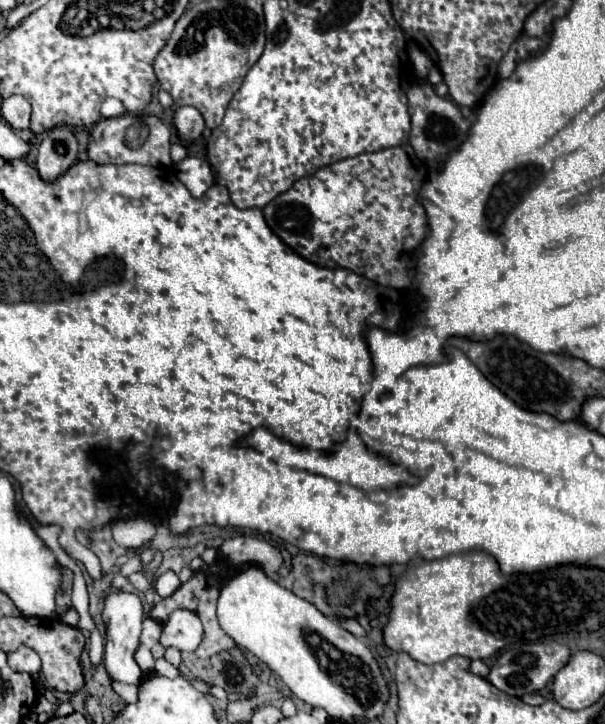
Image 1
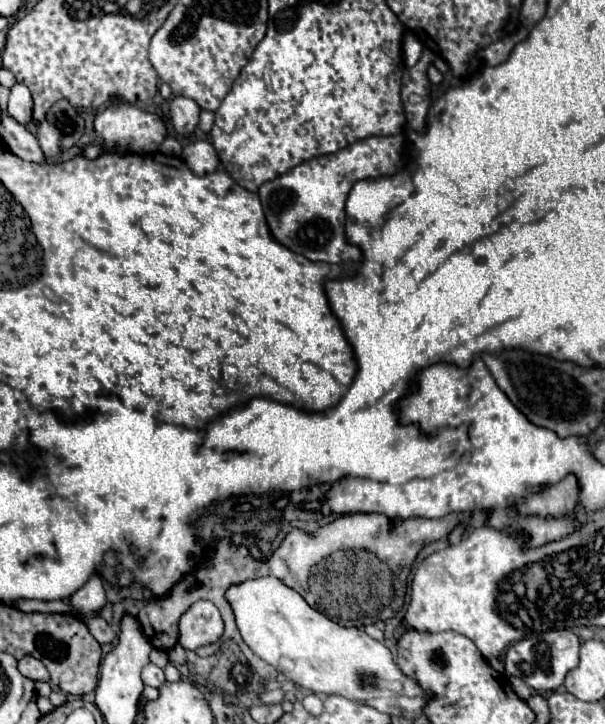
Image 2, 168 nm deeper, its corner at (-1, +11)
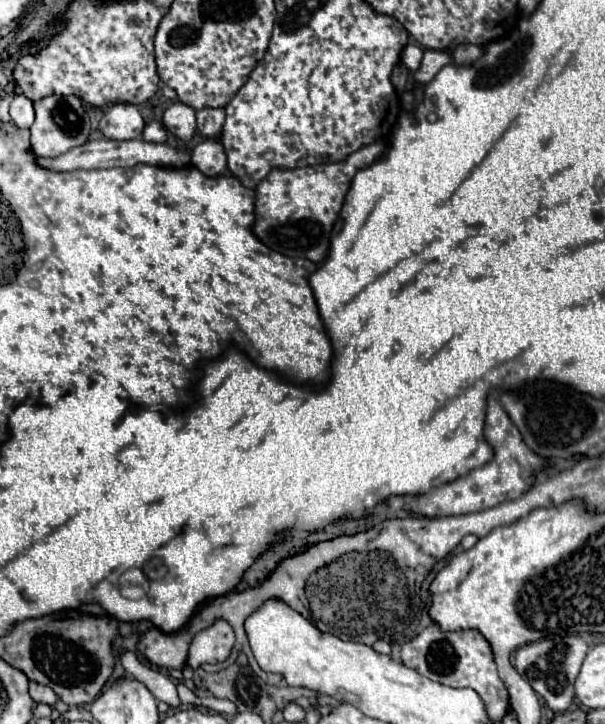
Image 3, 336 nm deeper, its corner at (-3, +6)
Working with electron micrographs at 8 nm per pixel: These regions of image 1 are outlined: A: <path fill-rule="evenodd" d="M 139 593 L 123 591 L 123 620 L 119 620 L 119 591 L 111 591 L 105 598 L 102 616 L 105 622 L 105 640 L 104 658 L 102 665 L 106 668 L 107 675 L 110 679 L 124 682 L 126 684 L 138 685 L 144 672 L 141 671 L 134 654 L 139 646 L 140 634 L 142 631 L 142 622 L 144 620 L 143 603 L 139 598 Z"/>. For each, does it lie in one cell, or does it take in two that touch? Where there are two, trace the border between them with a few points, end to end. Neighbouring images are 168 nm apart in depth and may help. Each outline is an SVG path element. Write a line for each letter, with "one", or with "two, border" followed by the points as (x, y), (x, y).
A: one

